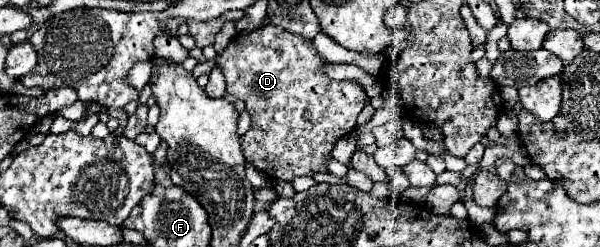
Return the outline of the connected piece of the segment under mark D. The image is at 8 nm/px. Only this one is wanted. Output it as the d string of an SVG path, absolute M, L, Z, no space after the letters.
M261 25L251 33L237 33L223 55L217 57L227 81L227 93L243 99L251 113L251 129L241 137L243 153L249 165L267 177L293 181L299 175L327 173L325 159L331 157L335 143L357 129L357 115L367 103L367 93L359 81L333 81L325 73L325 61L317 55L313 41L285 31L279 25Z

